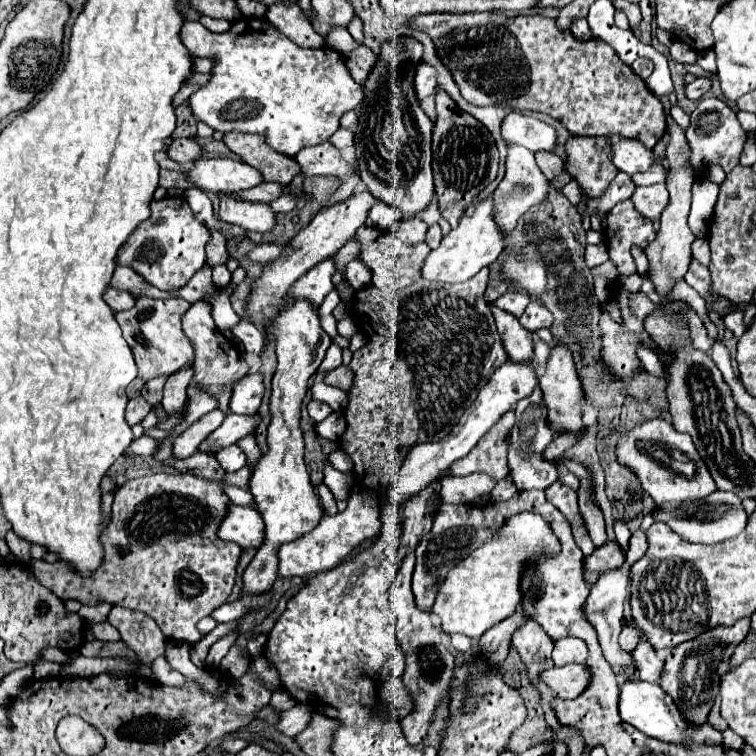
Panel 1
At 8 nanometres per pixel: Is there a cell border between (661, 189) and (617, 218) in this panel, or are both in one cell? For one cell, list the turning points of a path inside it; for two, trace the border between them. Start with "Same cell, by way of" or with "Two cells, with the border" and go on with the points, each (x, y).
Two cells, with the border (630, 199), (633, 201), (633, 204), (635, 205), (637, 212), (640, 212), (643, 216), (645, 216), (646, 219), (654, 221)

